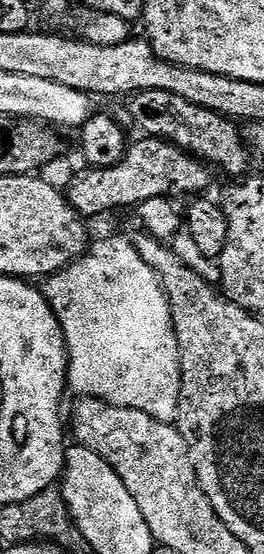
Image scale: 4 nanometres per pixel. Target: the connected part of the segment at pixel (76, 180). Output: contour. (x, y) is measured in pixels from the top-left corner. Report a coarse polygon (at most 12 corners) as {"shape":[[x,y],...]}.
{"shape":[[146,136],[65,185],[82,215],[206,194],[212,169]]}

